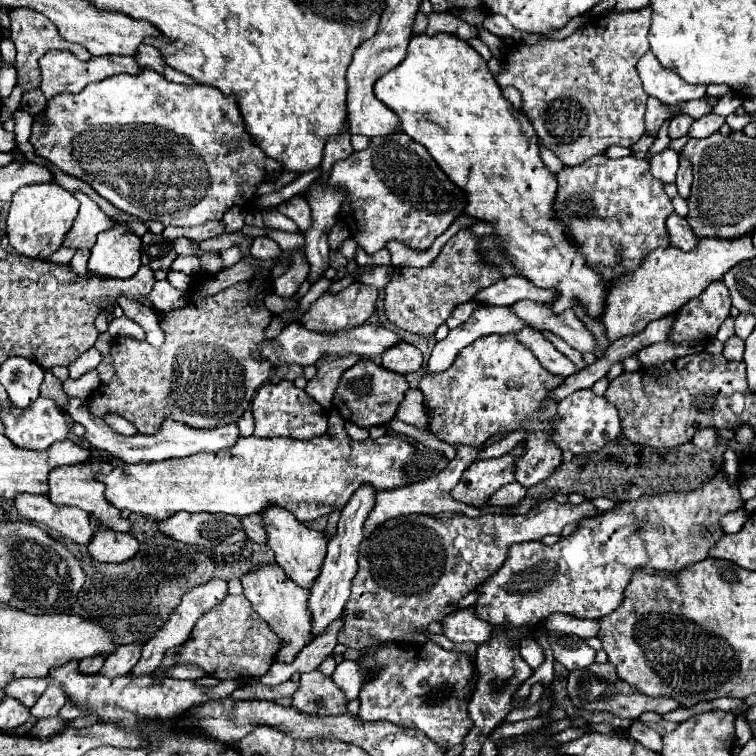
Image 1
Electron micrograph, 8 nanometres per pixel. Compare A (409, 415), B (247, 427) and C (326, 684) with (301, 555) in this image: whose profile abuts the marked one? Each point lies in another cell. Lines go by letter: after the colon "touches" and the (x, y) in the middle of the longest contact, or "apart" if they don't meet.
A: apart
B: apart
C: apart

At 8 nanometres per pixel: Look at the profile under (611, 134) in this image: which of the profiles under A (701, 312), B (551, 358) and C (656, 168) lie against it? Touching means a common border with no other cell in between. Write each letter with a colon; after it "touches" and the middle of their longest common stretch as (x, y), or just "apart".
A: apart
B: apart
C: apart

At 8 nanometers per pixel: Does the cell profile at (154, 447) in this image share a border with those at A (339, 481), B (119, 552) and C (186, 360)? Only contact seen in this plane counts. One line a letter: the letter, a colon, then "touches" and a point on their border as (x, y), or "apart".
A: touches (178, 456)
B: apart
C: touches (185, 424)

